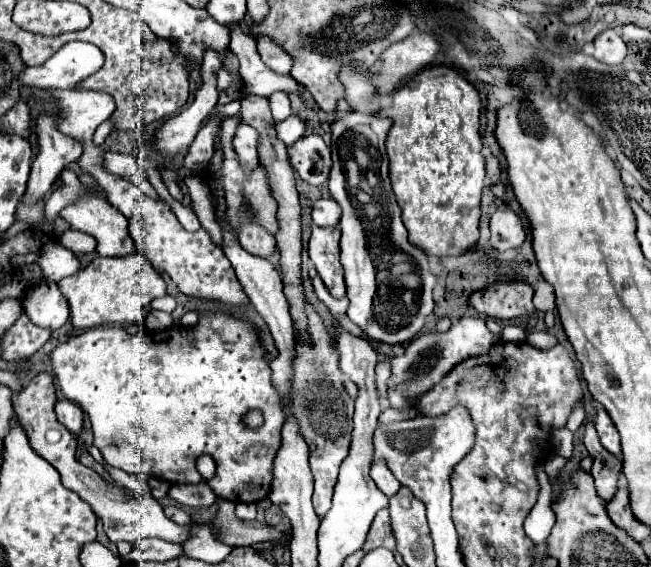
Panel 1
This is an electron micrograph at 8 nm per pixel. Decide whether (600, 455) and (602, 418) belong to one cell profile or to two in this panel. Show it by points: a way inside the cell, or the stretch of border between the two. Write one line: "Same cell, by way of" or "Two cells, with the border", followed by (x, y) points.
Two cells, with the border (593, 421), (600, 444), (609, 453), (621, 459)

